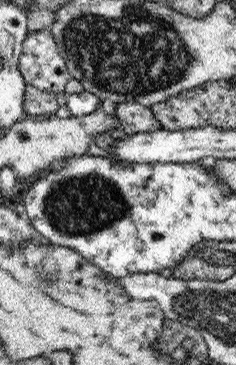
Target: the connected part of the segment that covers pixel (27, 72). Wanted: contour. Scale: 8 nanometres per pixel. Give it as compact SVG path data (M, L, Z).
M27 29L22 55L18 57L18 70L28 85L53 94L63 92L68 95L66 85L73 77L48 29Z

